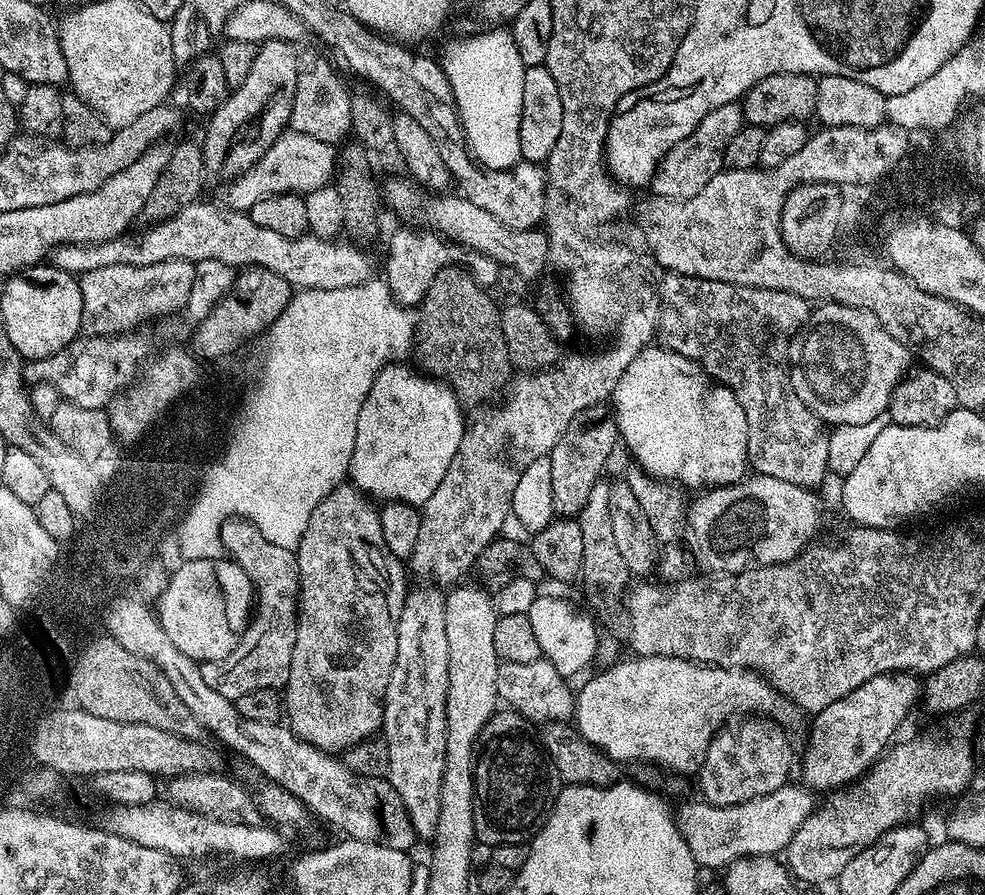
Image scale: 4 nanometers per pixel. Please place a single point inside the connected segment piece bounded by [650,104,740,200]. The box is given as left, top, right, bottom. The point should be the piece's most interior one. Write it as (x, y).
(688, 166)

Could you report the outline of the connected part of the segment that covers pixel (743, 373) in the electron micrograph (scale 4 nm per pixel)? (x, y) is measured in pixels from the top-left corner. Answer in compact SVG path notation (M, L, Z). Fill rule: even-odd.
M668 272L663 277L661 286L661 312L658 325L658 340L663 347L672 352L682 354L690 358L696 364L701 364L713 380L719 380L721 384L726 385L732 393L742 402L742 410L746 414L746 430L748 431L748 459L751 467L761 476L778 478L782 482L797 484L809 490L815 489L815 484L820 484L824 480L824 475L829 475L828 467L828 437L825 425L819 416L811 411L809 405L792 388L792 378L788 366L788 348L792 344L792 339L796 336L805 324L808 323L810 315L809 301L798 298L798 294L790 294L786 290L770 290L769 288L759 288L758 286L738 286L734 282L718 282L717 280L707 280L697 276L683 276L677 272Z

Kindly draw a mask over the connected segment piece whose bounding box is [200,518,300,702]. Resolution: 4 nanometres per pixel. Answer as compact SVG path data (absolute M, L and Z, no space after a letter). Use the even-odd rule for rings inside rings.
M227 520L220 531L220 543L231 559L242 561L252 579L254 615L233 652L221 660L203 661L200 669L210 690L218 690L218 694L235 702L243 695L258 690L280 690L285 687L290 674L291 651L294 650L300 607L300 567L293 549L274 546L274 542L270 542L270 538L266 538L251 520Z

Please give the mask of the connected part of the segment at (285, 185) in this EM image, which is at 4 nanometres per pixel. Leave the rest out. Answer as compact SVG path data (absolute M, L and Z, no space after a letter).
M286 130L268 147L266 154L254 162L254 166L241 172L227 185L228 193L225 194L223 203L235 212L248 213L254 202L262 202L262 198L270 198L274 194L307 194L318 190L323 183L331 181L337 172L337 145L310 138L310 134Z

